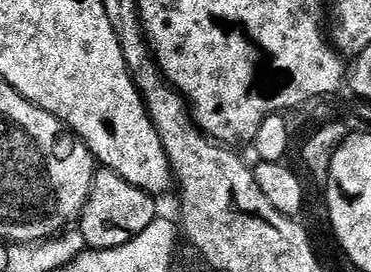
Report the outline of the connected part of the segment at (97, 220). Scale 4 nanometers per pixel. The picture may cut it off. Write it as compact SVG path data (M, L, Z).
M100 168L89 182L89 199L78 219L77 229L83 232L86 244L92 249L121 247L121 243L129 243L129 239L141 235L141 231L155 221L155 201L152 194L133 187L133 183L121 179L112 169Z

